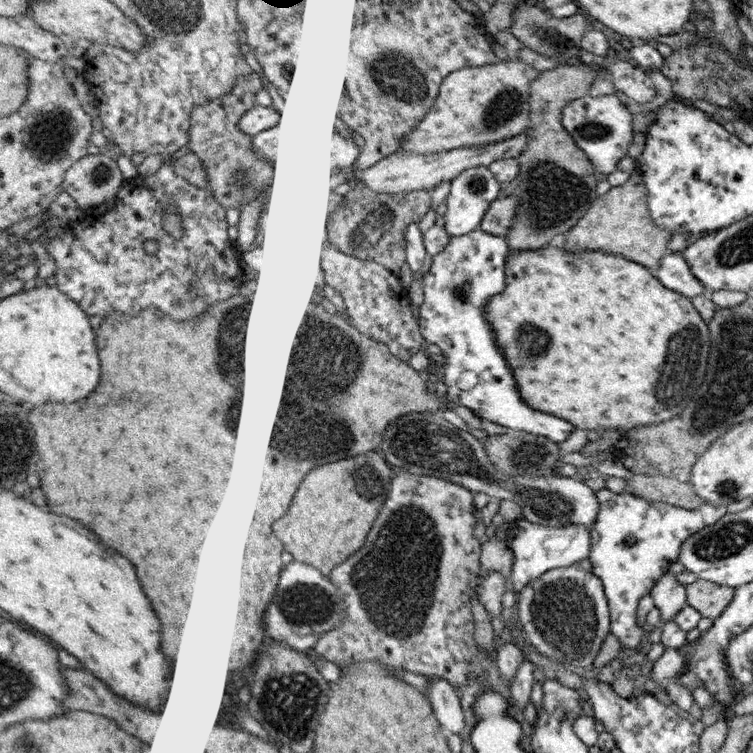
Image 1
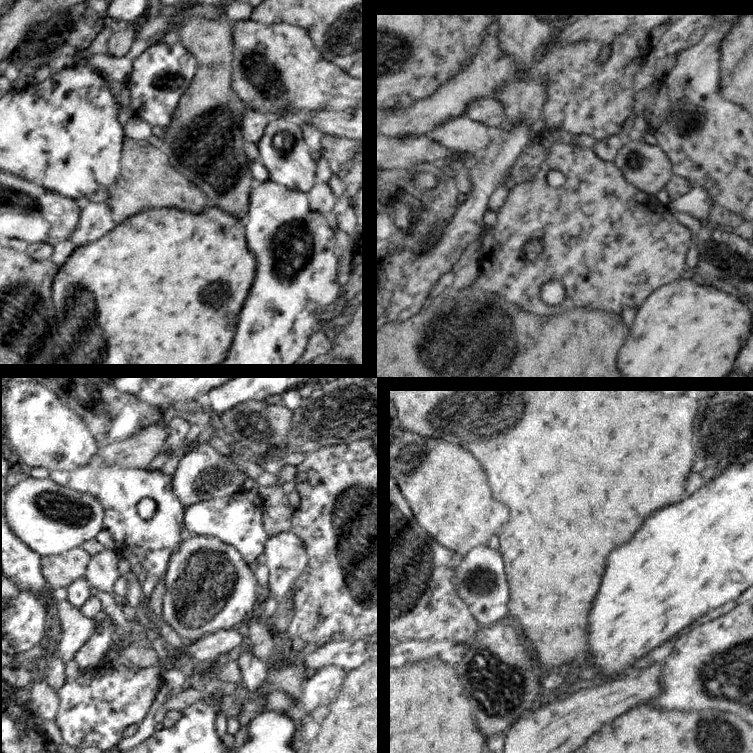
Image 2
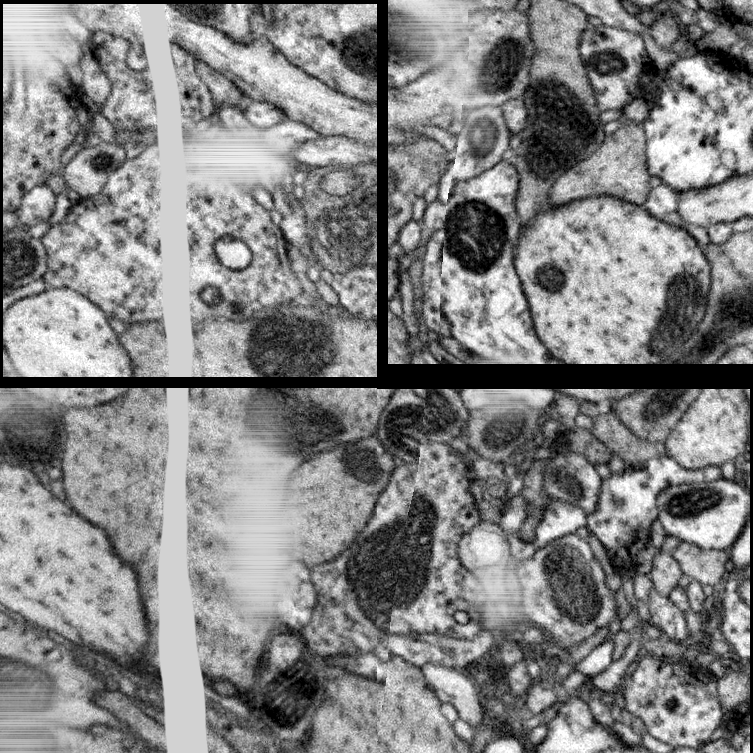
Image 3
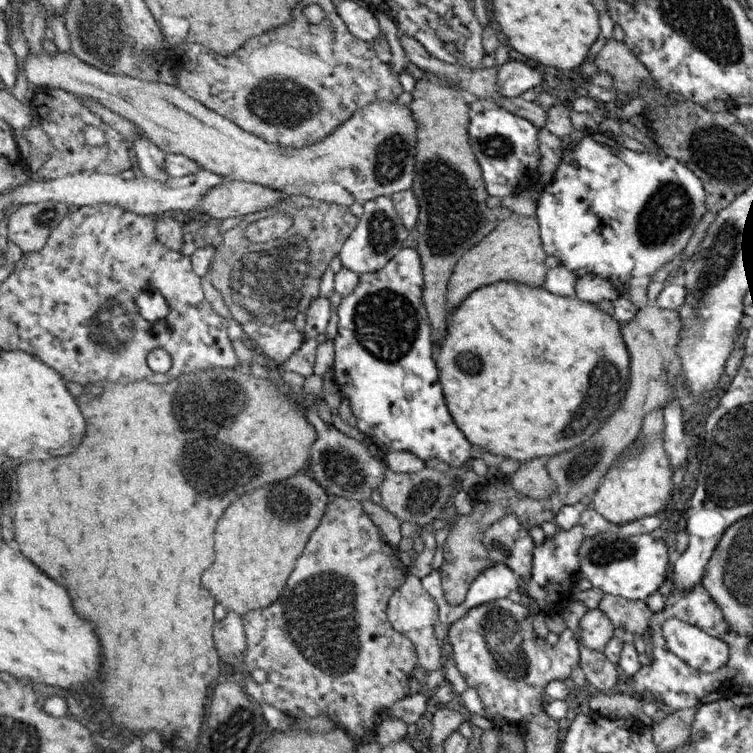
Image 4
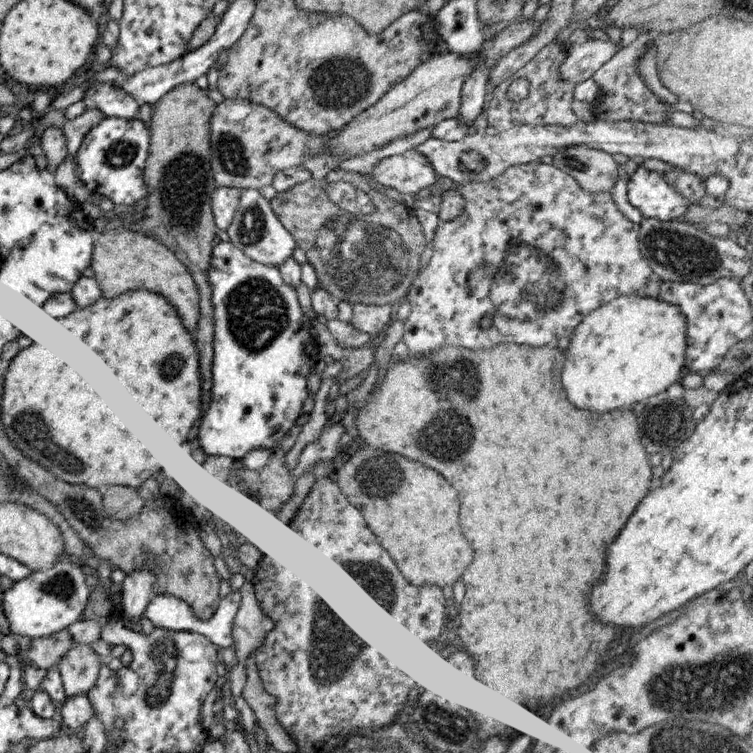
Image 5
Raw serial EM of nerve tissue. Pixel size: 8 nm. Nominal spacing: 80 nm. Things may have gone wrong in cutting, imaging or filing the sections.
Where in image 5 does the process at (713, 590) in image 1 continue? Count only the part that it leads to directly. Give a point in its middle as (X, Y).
(45, 653)

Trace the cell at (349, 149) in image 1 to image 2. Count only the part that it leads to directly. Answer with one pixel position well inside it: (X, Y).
(456, 135)

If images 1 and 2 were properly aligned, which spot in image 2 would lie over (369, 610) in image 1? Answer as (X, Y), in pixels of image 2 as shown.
(415, 589)

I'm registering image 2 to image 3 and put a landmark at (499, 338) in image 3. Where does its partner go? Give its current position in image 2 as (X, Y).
(264, 353)

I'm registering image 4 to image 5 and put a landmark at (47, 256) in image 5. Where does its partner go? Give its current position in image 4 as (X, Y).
(585, 239)

